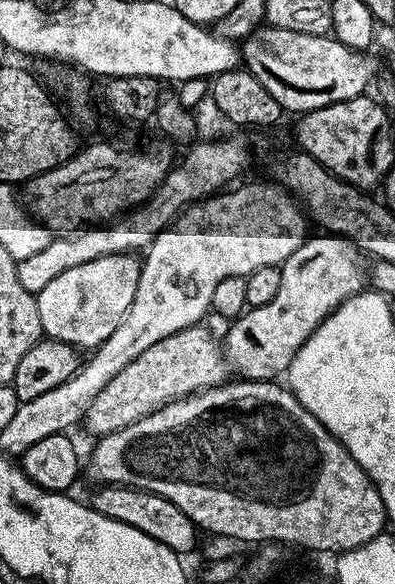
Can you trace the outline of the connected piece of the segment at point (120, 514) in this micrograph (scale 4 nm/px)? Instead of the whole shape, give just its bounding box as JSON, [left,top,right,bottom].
[88,485,198,557]

